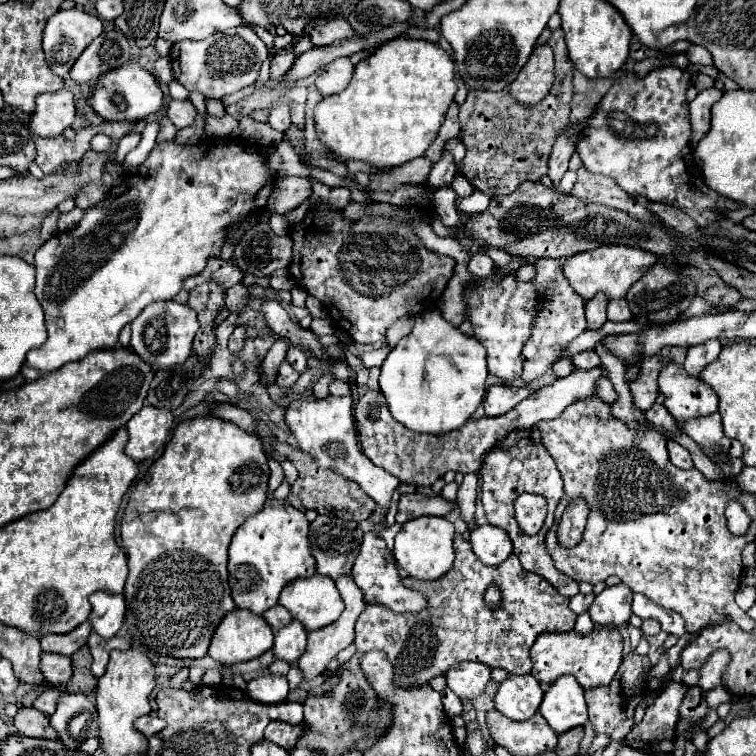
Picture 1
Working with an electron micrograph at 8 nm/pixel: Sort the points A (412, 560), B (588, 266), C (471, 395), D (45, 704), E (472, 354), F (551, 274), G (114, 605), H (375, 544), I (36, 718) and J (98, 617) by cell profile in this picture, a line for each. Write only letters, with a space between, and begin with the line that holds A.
A
B
C E
D
F
G J
H
I

